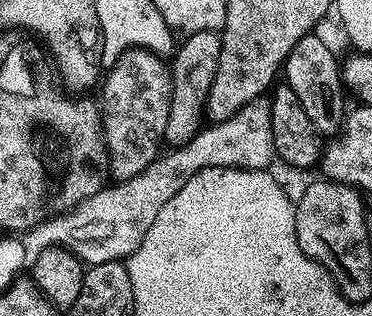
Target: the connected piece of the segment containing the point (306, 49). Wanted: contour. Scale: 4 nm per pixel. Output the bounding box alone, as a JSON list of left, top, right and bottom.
[283,34,347,138]

